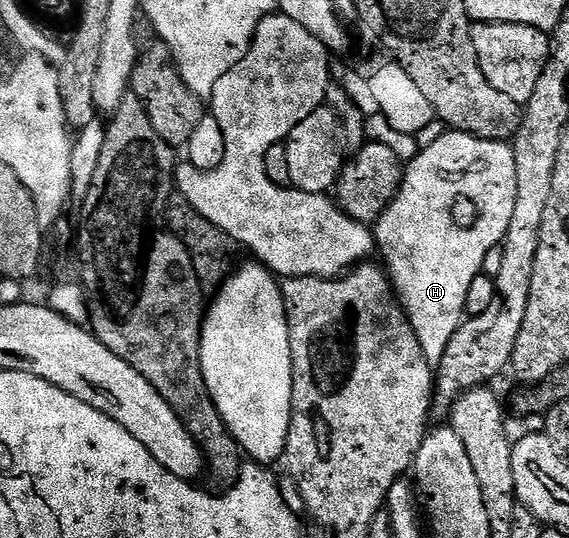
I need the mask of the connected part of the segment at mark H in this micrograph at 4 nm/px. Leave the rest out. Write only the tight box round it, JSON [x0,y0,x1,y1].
[374,130,518,365]

